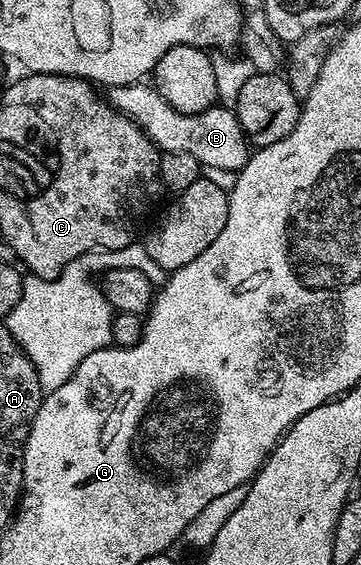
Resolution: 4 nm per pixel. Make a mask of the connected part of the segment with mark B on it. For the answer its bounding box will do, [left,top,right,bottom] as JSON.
[109,80,253,172]

